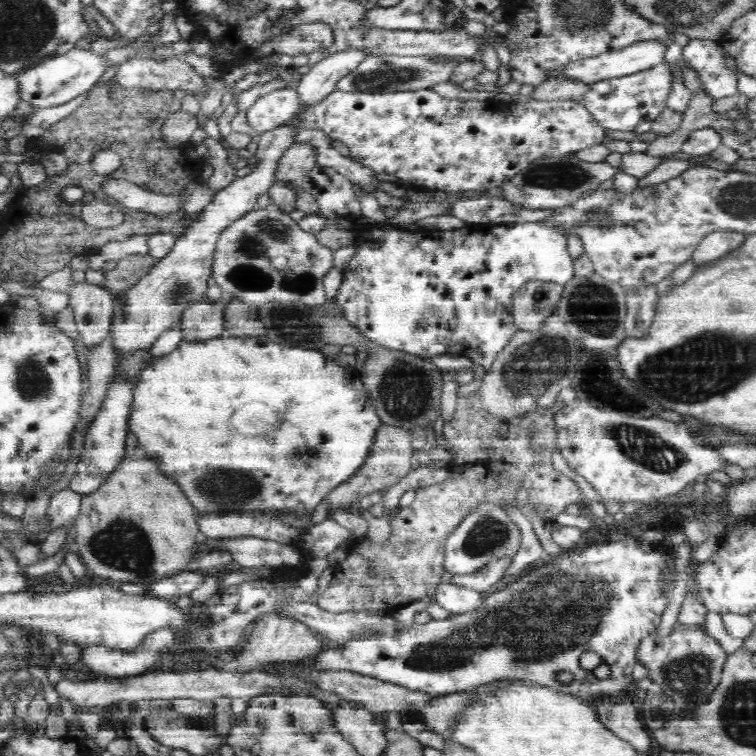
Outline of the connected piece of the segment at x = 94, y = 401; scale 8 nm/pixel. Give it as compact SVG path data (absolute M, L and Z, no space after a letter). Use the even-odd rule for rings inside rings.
M106 339L99 347L96 347L87 356L89 371L89 388L85 390L85 399L81 410L81 423L90 424L96 416L106 394L106 386L110 380L110 374L114 372L114 347L110 347L110 341Z

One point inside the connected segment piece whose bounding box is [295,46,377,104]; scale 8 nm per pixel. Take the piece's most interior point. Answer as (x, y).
(320, 80)

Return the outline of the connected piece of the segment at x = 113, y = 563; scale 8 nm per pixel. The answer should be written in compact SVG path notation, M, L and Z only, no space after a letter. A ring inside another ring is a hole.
M130 450L123 455L118 468L106 476L94 492L82 495L81 509L75 518L73 547L83 564L105 582L149 585L156 578L181 572L180 569L193 558L191 546L200 537L200 532L192 504L186 500L182 488L170 476L162 474L162 464L136 458Z

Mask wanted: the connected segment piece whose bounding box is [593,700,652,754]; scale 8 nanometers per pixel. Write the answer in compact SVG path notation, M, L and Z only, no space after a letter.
M605 700L604 703L596 703L593 706L602 724L605 724L618 738L626 740L636 753L647 754L652 750L652 734L644 729L638 715L639 710L633 704Z

